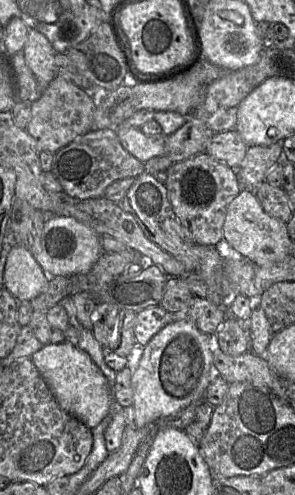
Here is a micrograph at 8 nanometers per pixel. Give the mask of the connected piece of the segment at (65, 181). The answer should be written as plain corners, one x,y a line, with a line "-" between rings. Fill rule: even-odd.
91,129
77,137
54,154
51,170
64,193
78,199
102,197
110,184
128,177
136,178
144,171
144,163
123,148
117,133
111,129

